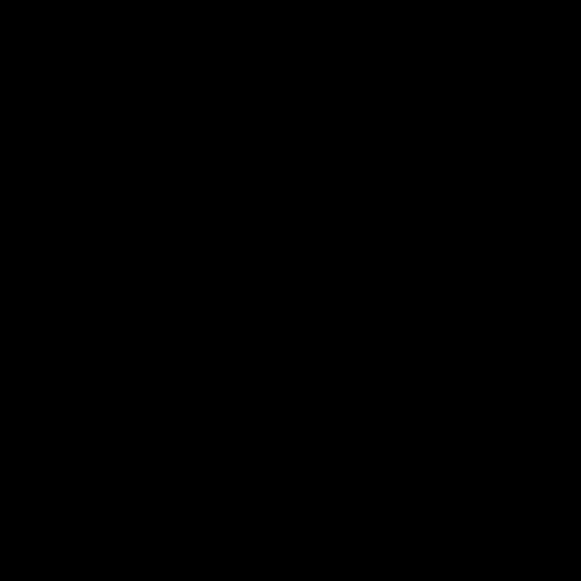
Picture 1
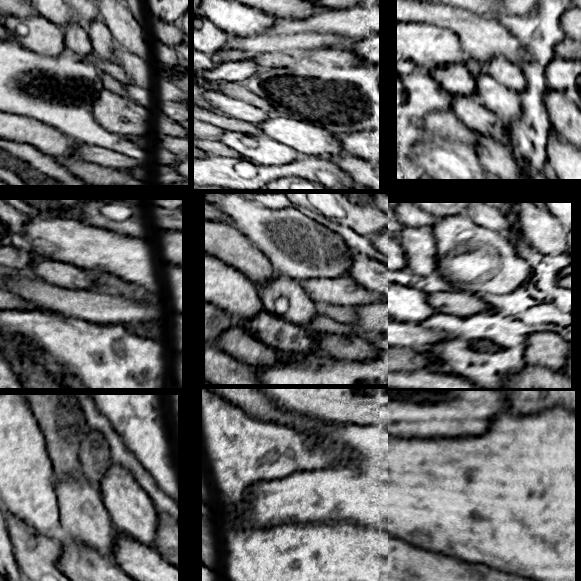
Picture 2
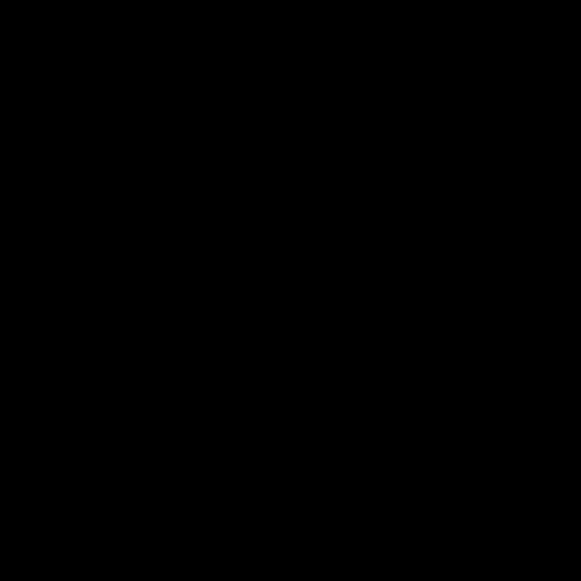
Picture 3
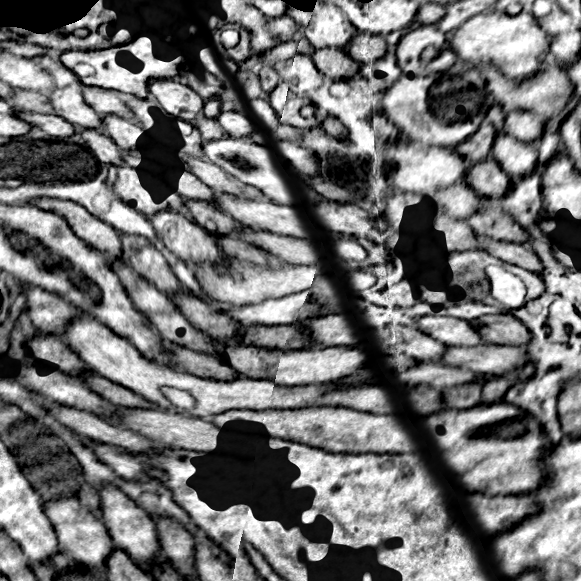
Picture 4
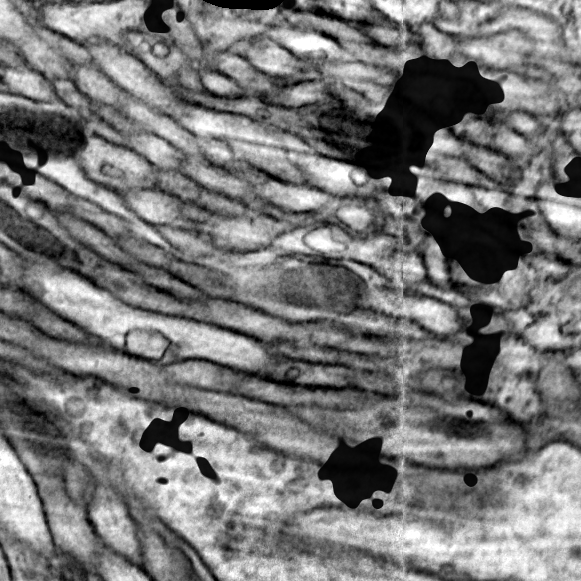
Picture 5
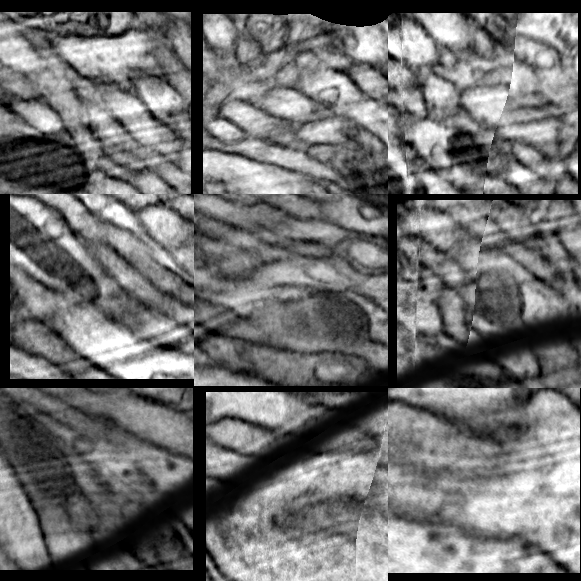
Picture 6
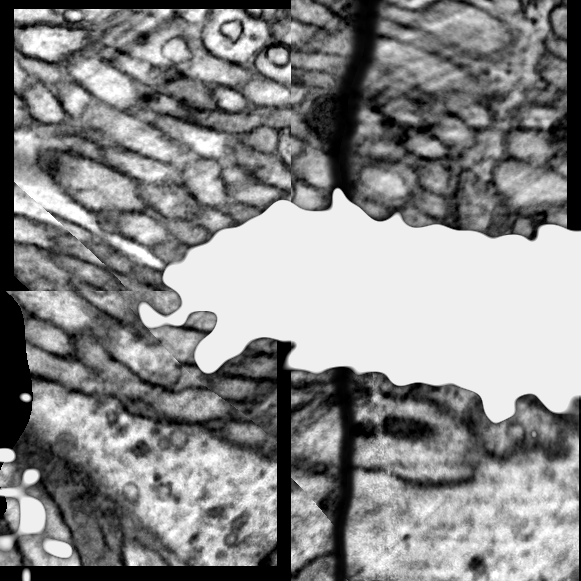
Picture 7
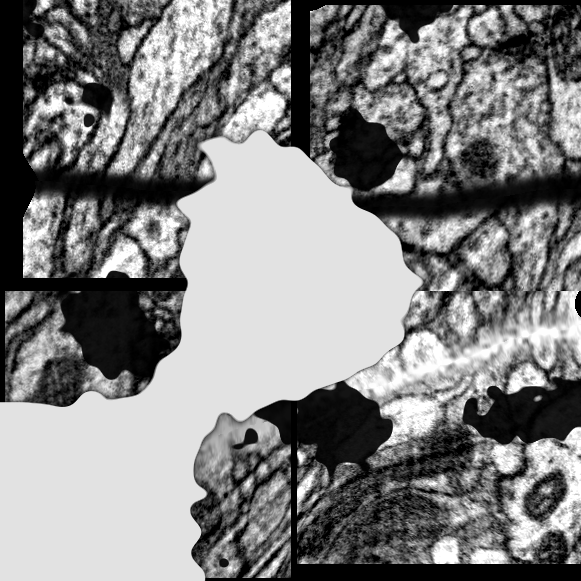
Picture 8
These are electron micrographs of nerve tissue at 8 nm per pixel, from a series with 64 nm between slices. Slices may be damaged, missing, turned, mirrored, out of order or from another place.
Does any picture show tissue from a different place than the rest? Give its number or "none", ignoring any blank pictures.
8

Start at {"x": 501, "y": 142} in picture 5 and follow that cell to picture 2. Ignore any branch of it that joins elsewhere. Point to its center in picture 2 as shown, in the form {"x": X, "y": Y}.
{"x": 491, "y": 94}

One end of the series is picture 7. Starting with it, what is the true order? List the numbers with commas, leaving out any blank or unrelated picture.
7, 2, 5, 6, 4

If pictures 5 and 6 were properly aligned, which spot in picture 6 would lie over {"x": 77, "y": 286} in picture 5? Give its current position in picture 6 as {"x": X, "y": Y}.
{"x": 97, "y": 319}

